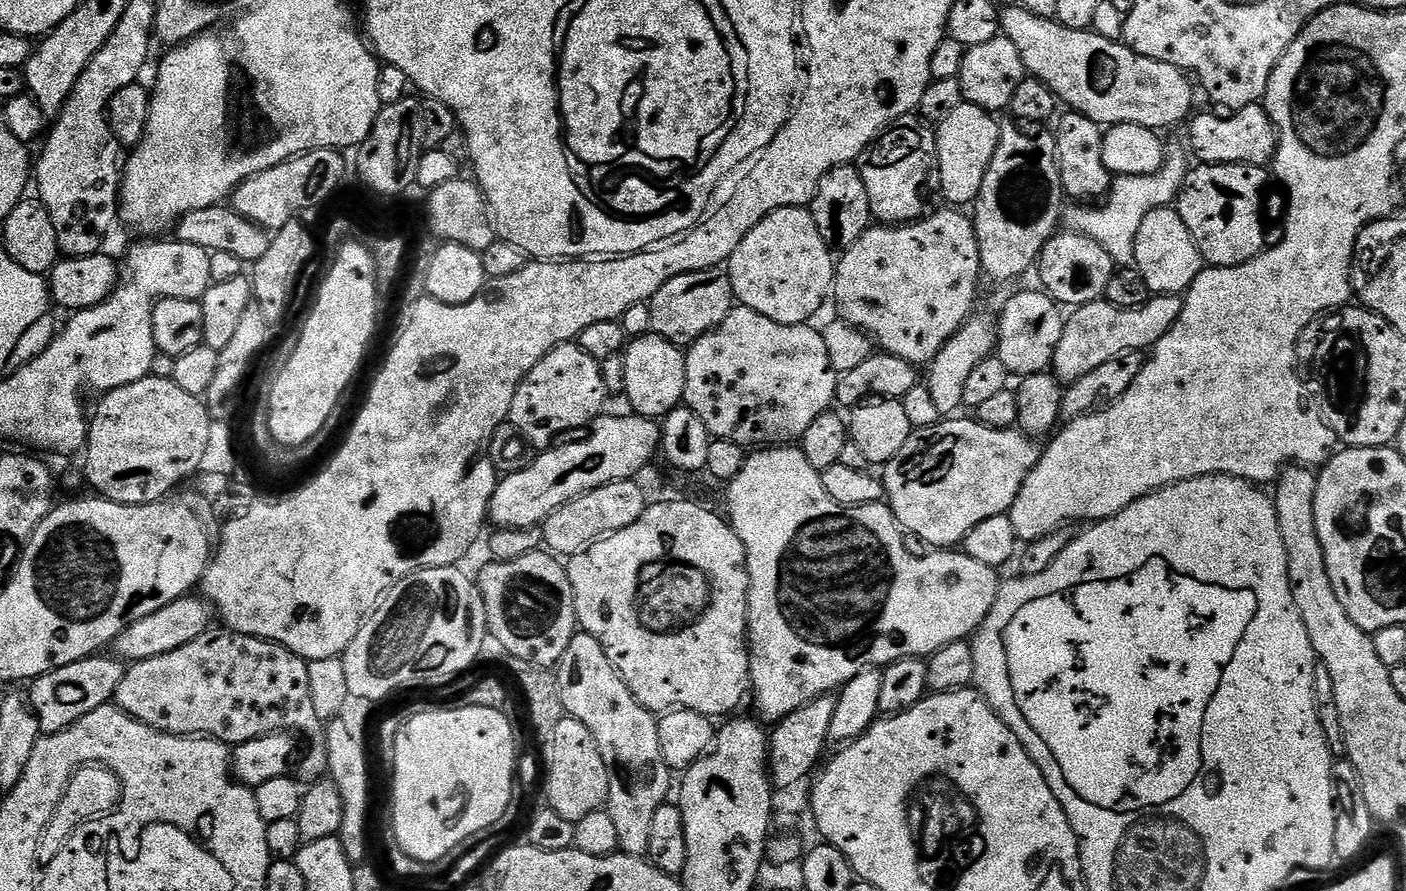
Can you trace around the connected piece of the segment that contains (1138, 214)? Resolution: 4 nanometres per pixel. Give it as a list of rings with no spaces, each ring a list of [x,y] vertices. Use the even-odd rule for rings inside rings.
[[[1169,155],[1153,176],[1117,176],[1102,202],[1095,206],[1076,206],[1068,216],[1067,227],[1073,232],[1094,238],[1094,242],[1098,242],[1098,246],[1110,254],[1113,265],[1120,267],[1121,264],[1122,267],[1131,269],[1136,263],[1134,246],[1142,218],[1146,218],[1150,210],[1169,207],[1183,188],[1185,175],[1183,158]]]

